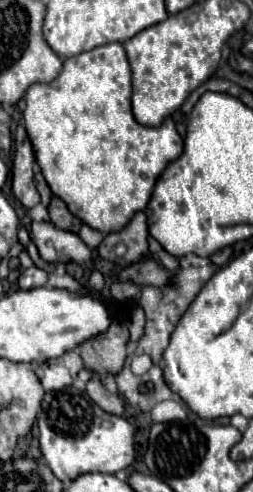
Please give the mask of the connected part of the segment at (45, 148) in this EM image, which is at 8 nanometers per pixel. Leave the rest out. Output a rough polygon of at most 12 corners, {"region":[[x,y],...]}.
{"region":[[119,42],[25,92],[37,164],[91,228],[145,210],[183,140],[141,126]]}

